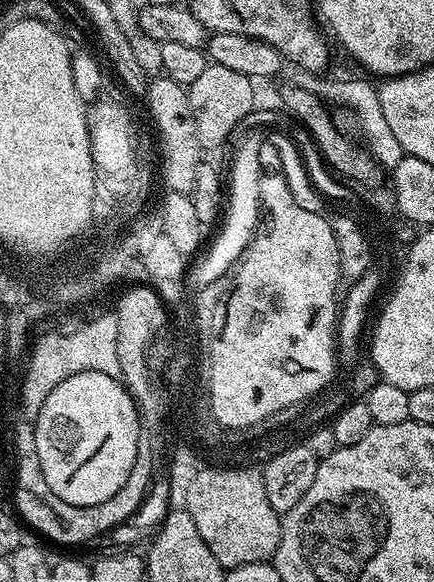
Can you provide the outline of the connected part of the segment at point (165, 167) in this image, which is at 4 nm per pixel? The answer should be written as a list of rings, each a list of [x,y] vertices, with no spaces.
[[[157,75],[148,82],[143,94],[143,100],[149,104],[149,117],[157,128],[157,137],[161,140],[161,163],[159,159],[159,177],[165,180],[165,189],[171,193],[192,194],[195,187],[195,171],[203,163],[203,146],[199,139],[199,131],[195,131],[195,115],[191,115],[191,103],[186,86],[175,83],[171,78],[164,75]]]

